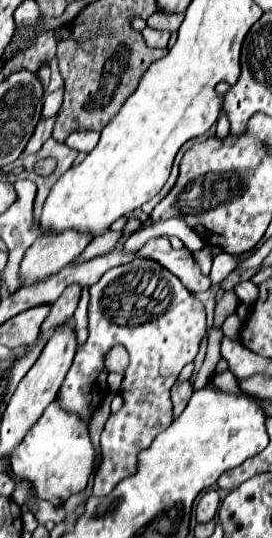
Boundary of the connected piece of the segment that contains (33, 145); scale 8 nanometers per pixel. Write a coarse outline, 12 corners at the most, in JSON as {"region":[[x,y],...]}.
{"region":[[48,117],[36,125],[26,153],[34,153],[50,139],[56,117]]}

